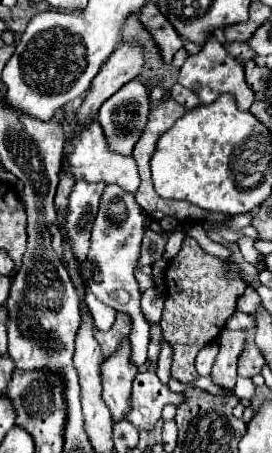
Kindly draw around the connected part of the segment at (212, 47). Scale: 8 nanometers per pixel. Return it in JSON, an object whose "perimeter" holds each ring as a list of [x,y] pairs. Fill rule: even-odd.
{"perimeter":[[[214,37],[210,38],[210,42],[206,42],[206,46],[198,54],[186,58],[186,62],[180,68],[178,82],[182,86],[186,86],[188,90],[192,90],[194,94],[198,94],[202,104],[212,104],[224,92],[230,92],[236,98],[240,110],[248,110],[252,106],[252,102],[254,102],[254,92],[250,90],[250,86],[244,80],[244,66],[242,66],[242,62],[236,60],[234,56],[230,56],[224,50],[224,46]]]}

